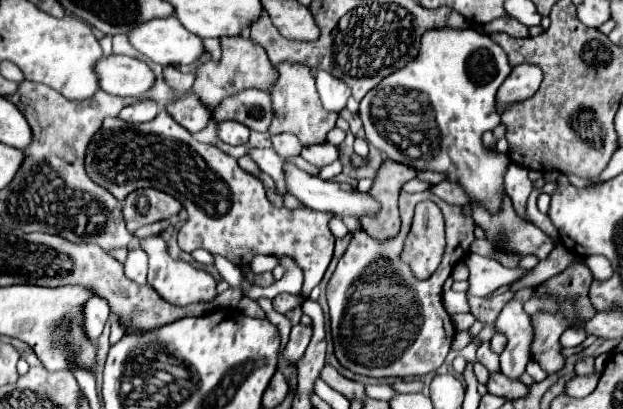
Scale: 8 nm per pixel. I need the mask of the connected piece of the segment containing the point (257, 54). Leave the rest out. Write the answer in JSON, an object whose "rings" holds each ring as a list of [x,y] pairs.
{"rings":[[[223,37],[221,39],[223,57],[219,63],[203,63],[197,67],[197,79],[193,83],[193,93],[203,101],[203,105],[213,113],[215,105],[223,101],[225,97],[231,97],[243,89],[261,89],[265,93],[271,93],[275,79],[279,79],[279,73],[275,73],[273,63],[269,61],[267,53],[255,45],[249,39],[243,37]]]}

